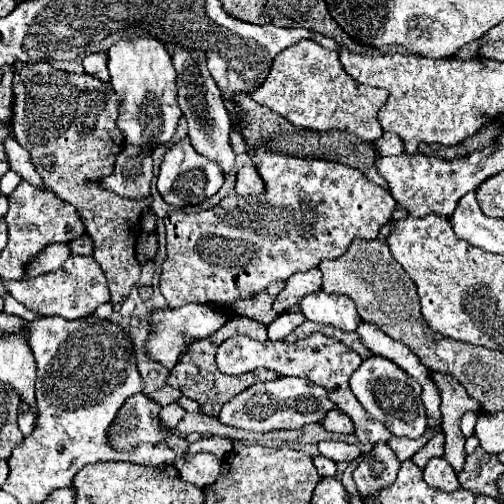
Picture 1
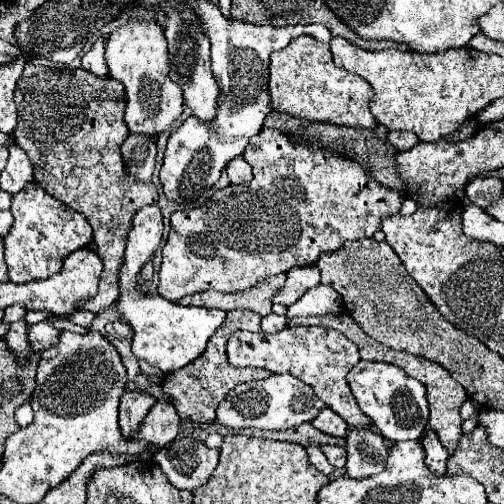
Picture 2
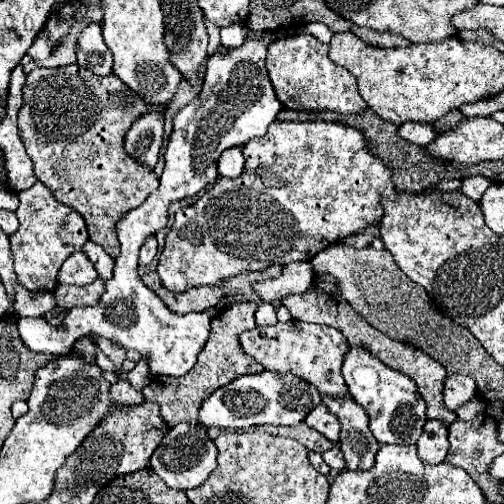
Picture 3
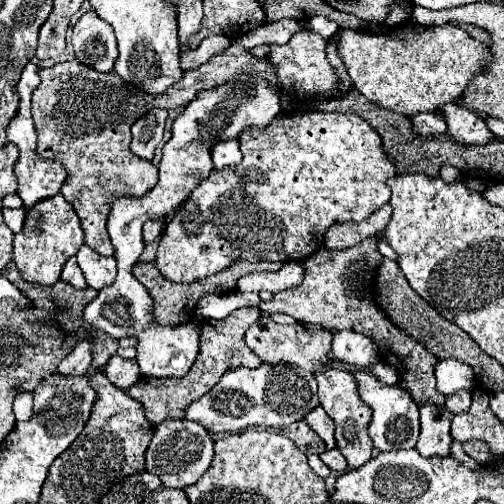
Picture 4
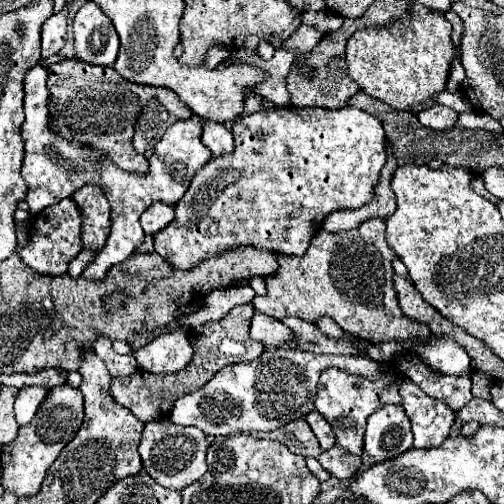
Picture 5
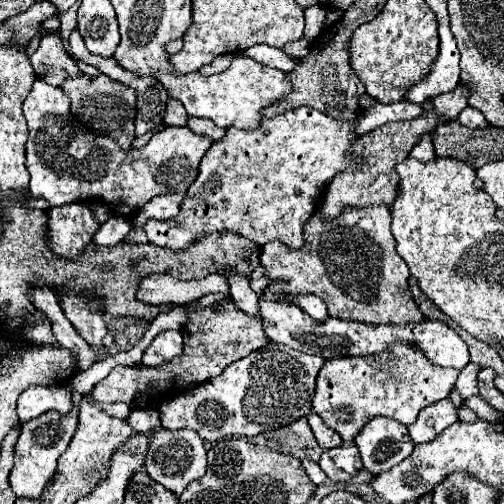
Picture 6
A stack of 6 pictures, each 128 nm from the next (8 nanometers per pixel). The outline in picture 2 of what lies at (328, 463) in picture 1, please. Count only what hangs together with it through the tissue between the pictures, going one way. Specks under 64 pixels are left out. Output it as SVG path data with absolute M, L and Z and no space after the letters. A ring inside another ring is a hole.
M310 446L310 448L308 448L308 456L310 456L310 462L312 462L320 472L324 472L324 474L332 474L332 472L334 472L334 466L328 464L328 460L326 460L324 452L320 452L320 448Z

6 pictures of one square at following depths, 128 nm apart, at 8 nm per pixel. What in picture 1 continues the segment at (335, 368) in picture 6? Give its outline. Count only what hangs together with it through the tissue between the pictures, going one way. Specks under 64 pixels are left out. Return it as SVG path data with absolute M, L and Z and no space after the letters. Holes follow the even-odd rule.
M374 444L372 454L360 460L358 468L352 474L360 496L368 498L384 486L390 486L396 480L398 468L400 462L396 460L396 454L388 448L388 444Z

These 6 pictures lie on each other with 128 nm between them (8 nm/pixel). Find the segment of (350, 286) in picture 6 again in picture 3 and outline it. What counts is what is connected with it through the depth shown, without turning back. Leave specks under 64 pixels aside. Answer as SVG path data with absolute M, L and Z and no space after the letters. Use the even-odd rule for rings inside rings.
M324 274L324 276L316 276L314 282L312 282L312 288L308 288L308 292L302 292L302 294L294 294L294 296L286 296L282 300L282 304L290 310L292 318L294 320L302 320L302 322L314 322L314 324L326 324L326 326L332 326L336 330L342 332L342 336L354 344L354 346L364 346L368 348L376 358L380 358L388 368L394 368L402 374L406 374L410 380L416 382L418 386L418 392L420 396L424 398L426 402L426 416L428 418L440 418L444 424L452 424L452 420L456 420L456 414L452 410L448 410L444 406L444 400L442 400L442 388L444 388L444 376L446 376L446 370L444 366L440 366L436 360L432 360L428 354L424 354L422 350L410 346L410 344L404 344L404 342L398 342L398 340L392 340L388 334L372 328L370 324L366 324L366 320L362 320L362 316L340 296L338 292L338 284L332 276Z

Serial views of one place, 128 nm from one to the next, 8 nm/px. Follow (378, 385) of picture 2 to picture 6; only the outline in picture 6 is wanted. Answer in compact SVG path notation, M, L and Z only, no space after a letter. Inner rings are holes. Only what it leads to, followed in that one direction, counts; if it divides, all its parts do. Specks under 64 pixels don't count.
M282 294L282 296L288 298L290 302L294 302L298 308L302 308L304 312L308 312L316 320L326 320L328 318L328 312L326 312L324 302L318 296L314 296L314 294L298 294L298 296ZM382 416L370 420L356 436L354 444L360 450L364 470L368 470L372 476L378 476L400 464L414 450L408 428Z

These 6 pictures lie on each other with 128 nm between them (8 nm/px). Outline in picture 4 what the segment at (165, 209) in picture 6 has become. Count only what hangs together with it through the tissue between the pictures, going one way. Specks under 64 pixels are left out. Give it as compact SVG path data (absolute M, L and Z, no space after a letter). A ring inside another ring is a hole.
M160 216L160 220L148 220L144 224L144 242L150 244L152 240L156 240L162 234L164 224L166 224L166 216Z

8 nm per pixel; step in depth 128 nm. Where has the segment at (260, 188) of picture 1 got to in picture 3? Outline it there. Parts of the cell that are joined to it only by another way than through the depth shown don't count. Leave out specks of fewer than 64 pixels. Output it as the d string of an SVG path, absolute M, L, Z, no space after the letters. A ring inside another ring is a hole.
M230 148L226 152L220 154L220 162L218 162L218 174L220 176L228 176L228 178L236 178L240 176L244 170L244 156L242 156L242 148Z

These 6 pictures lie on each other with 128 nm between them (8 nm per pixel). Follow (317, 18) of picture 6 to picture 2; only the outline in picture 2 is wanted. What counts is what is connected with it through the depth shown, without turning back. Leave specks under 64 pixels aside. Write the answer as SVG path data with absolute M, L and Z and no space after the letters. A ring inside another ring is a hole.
M298 36L286 48L270 56L270 96L272 96L274 110L286 112L296 118L306 118L310 122L332 122L332 124L354 126L354 128L374 128L376 126L376 118L372 116L368 108L368 102L372 96L372 88L368 86L368 82L364 82L356 74L350 74L338 68L332 62L330 46L314 40L312 36Z

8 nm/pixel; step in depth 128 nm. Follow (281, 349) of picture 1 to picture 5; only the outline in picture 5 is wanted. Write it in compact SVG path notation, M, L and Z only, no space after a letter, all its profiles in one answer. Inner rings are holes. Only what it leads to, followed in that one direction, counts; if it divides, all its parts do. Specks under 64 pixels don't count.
M254 310L254 316L250 322L252 322L252 326L250 326L252 340L262 342L266 348L284 346L286 340L292 338L292 332L280 320L276 320L272 316L264 316L262 312Z

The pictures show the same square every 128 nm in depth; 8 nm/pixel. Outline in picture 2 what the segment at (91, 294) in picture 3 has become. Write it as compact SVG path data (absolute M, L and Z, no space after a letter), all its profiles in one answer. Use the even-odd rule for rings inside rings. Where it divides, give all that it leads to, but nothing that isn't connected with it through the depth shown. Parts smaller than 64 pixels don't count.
M26 64L20 80L16 82L14 102L18 108L18 126L14 130L14 140L30 156L32 166L34 166L34 180L46 192L50 192L50 196L62 200L72 210L84 214L94 230L94 242L98 246L98 256L104 262L104 270L100 276L96 296L80 304L80 310L98 314L100 310L112 306L112 302L116 302L118 298L116 272L124 262L126 234L130 230L130 222L134 214L142 206L158 202L156 186L140 182L140 180L132 180L122 162L120 144L130 134L124 122L124 108L126 108L124 86L112 76L100 78L82 68L72 70L72 68L46 68L46 66Z

